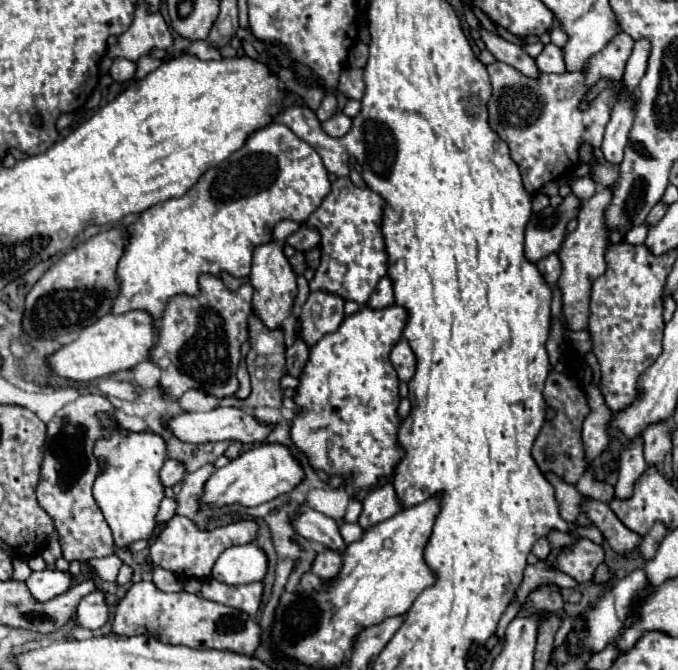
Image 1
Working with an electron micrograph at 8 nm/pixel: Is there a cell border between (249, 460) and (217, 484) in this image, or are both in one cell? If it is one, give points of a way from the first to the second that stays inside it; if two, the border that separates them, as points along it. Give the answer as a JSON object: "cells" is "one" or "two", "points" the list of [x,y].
{"cells":"one","points":[[232,468]]}

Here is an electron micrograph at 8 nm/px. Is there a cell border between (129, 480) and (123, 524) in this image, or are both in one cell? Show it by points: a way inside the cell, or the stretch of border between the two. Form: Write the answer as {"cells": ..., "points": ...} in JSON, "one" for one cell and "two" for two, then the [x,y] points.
{"cells":"one","points":[[125,502]]}

